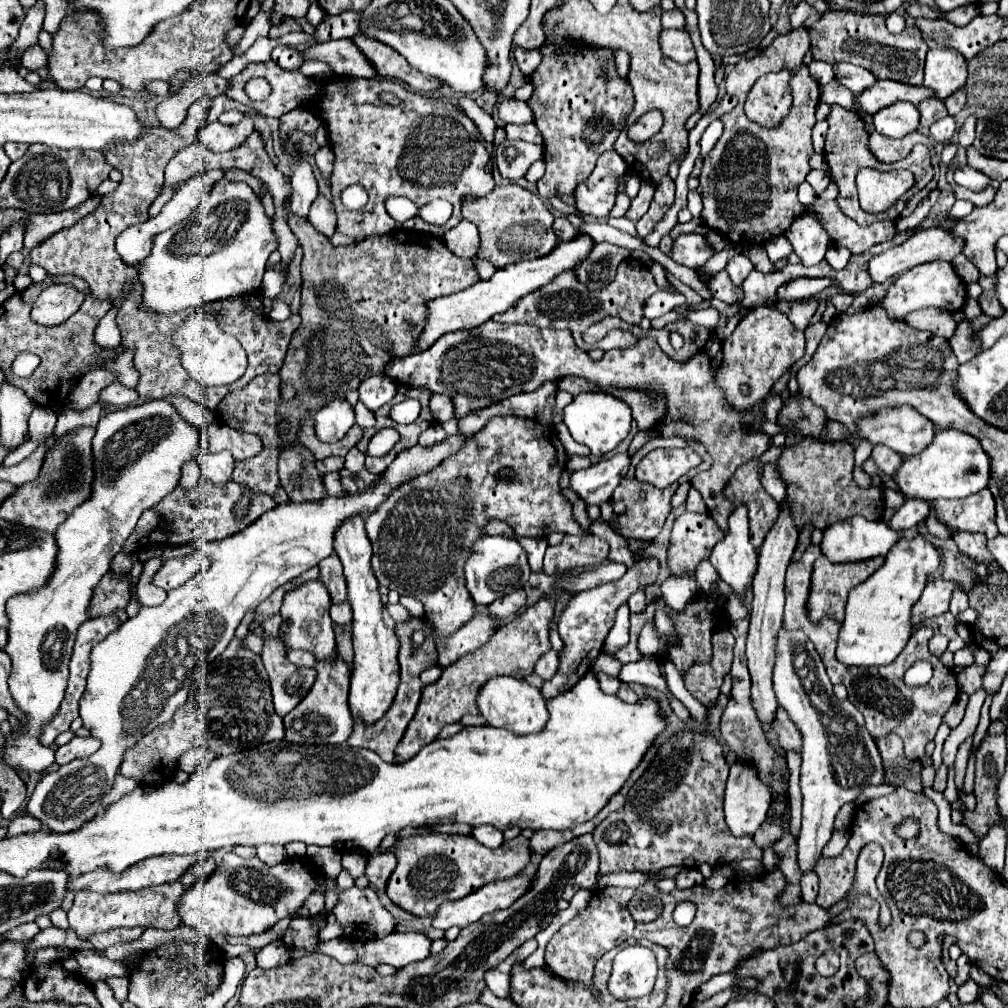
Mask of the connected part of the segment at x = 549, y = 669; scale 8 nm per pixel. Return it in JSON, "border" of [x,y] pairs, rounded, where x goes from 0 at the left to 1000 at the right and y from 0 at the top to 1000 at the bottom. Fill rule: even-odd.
{"border":[[[550,645],[542,647],[542,651],[532,657],[530,667],[532,667],[536,673],[546,675],[546,671],[548,671],[550,667],[554,667],[554,647],[550,647]]]}

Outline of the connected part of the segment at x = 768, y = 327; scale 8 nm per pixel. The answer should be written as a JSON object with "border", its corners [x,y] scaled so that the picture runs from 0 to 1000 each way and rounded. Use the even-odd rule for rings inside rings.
{"border":[[[752,304],[740,312],[740,321],[734,321],[728,327],[728,331],[722,335],[722,343],[716,343],[716,349],[716,359],[709,373],[710,383],[718,389],[718,395],[722,401],[726,401],[726,405],[738,407],[758,395],[778,367],[798,353],[800,337],[798,329],[784,325],[784,317],[778,310],[764,304]],[[734,381],[742,381],[746,391],[736,393]]]}

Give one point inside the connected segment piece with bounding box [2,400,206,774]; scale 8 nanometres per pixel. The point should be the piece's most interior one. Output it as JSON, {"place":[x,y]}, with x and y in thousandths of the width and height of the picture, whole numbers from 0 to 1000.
{"place":[133,464]}

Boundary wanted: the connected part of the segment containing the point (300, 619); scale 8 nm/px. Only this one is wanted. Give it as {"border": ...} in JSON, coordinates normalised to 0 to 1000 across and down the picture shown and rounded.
{"border":[[[317,573],[306,575],[298,579],[296,583],[284,587],[282,599],[278,605],[280,611],[280,621],[278,621],[278,633],[284,639],[284,643],[298,643],[306,645],[313,651],[313,657],[327,657],[333,659],[335,645],[333,645],[333,627],[331,627],[331,617],[327,613],[327,601],[329,593],[321,577]]]}

